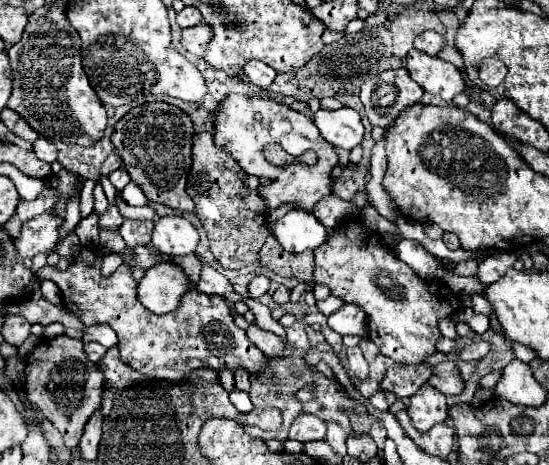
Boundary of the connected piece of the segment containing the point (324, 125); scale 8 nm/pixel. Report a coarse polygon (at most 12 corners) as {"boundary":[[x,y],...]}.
{"boundary":[[319,108],[313,124],[329,144],[353,150],[365,132],[359,112]]}

